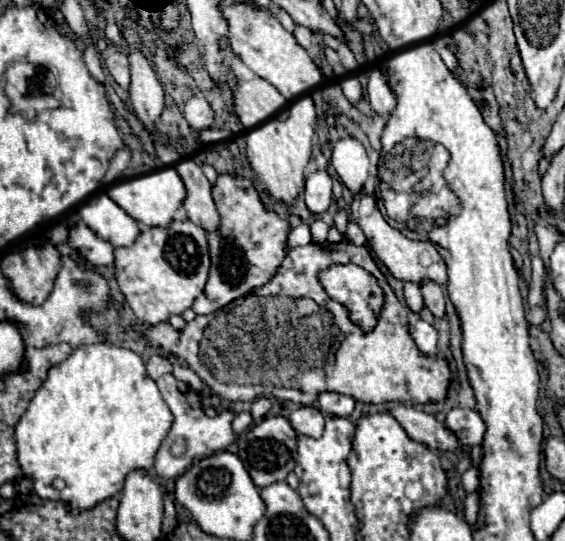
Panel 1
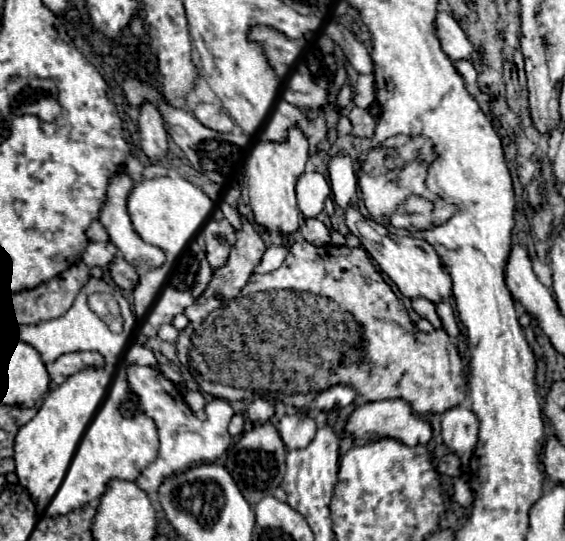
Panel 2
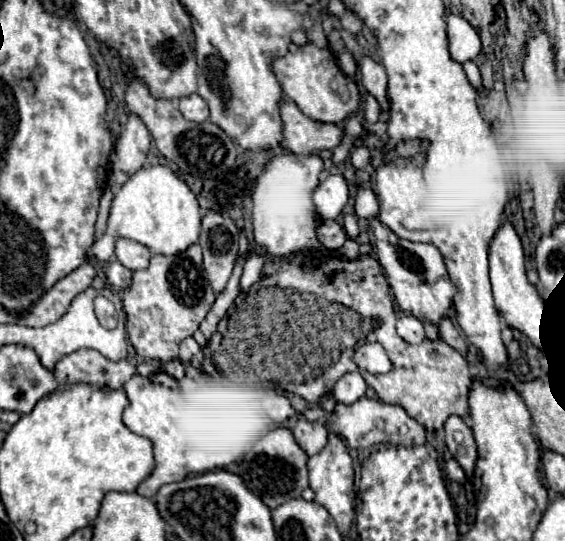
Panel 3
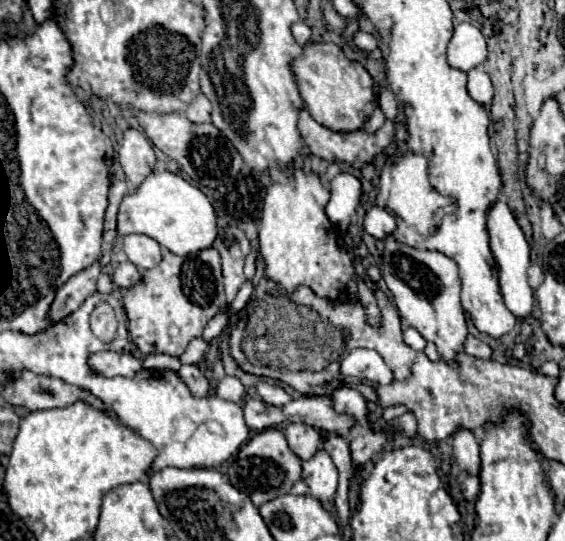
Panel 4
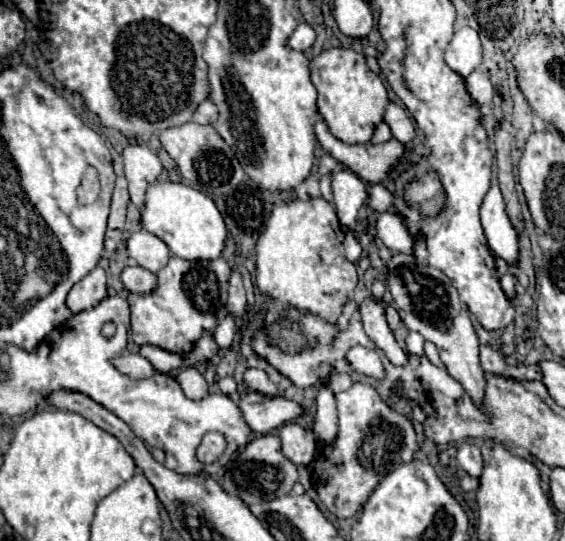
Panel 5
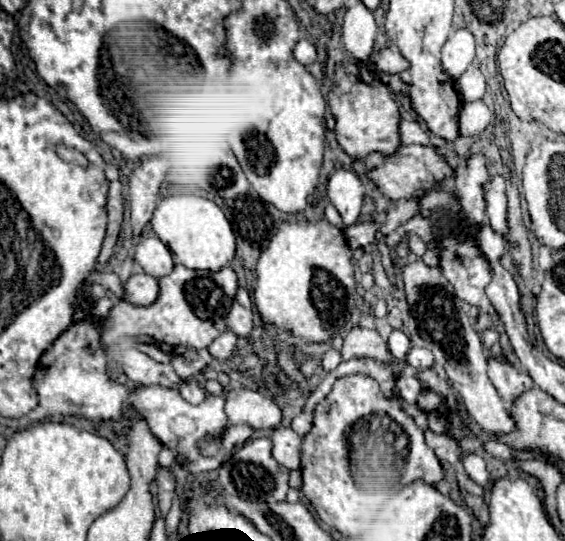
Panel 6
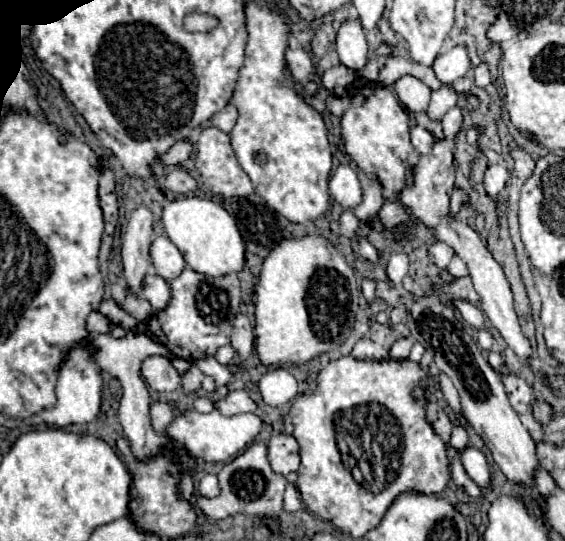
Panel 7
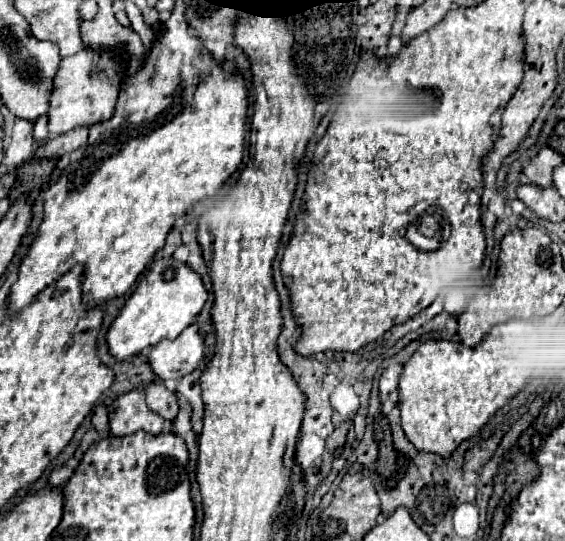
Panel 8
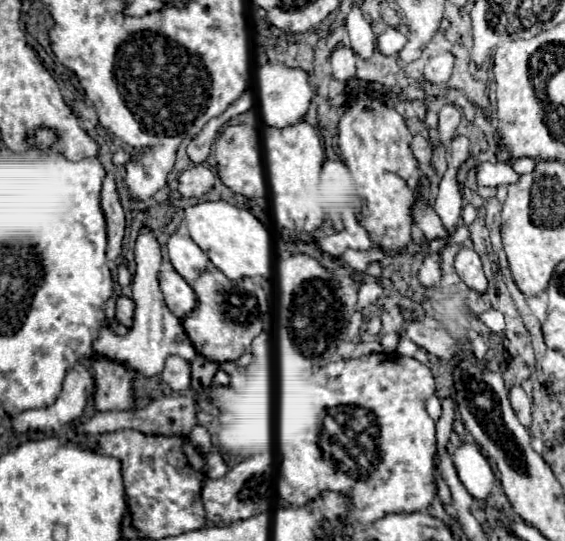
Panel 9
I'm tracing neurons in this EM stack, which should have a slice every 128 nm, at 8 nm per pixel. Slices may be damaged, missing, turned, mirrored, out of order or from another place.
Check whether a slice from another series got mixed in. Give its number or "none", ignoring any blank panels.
8

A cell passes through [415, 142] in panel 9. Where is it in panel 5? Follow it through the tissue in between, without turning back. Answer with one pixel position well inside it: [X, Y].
[399, 121]

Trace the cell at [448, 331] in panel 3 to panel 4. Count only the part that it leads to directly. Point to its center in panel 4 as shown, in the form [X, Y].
[477, 348]

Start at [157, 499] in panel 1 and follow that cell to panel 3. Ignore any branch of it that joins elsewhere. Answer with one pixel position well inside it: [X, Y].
[129, 533]

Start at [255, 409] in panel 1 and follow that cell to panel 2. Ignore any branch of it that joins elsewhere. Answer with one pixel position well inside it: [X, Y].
[260, 410]

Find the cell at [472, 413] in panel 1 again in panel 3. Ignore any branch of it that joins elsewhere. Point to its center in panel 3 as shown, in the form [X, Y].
[459, 438]

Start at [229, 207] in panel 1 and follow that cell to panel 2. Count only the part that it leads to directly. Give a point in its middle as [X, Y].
[229, 280]

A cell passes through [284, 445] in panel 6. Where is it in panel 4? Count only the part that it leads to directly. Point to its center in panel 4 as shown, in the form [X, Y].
[303, 439]

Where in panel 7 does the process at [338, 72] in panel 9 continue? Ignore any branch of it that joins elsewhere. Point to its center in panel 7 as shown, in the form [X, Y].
[352, 45]

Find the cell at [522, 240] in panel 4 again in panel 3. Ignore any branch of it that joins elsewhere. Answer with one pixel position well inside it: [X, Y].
[521, 304]

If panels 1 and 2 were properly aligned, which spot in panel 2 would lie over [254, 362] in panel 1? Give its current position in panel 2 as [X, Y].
[245, 366]

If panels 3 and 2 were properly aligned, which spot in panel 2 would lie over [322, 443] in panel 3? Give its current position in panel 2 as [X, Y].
[303, 444]

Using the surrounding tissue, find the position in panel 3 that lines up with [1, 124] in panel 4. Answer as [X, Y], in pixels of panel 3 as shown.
[5, 121]

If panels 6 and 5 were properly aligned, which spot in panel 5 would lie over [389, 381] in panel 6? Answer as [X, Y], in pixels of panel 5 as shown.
[388, 375]

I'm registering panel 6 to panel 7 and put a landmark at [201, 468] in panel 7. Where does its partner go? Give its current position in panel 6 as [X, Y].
[199, 464]

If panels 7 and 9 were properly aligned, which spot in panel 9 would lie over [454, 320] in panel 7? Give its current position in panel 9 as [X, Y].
[446, 315]

